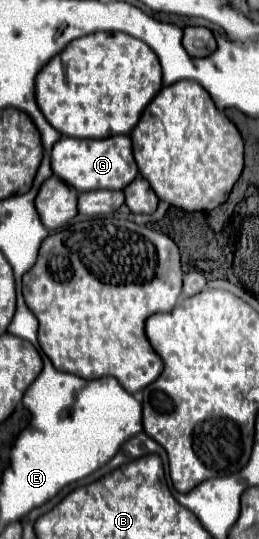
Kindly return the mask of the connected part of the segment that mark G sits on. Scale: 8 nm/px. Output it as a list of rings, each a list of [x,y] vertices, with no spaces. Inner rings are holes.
[[[125,134],[99,138],[99,140],[79,140],[63,136],[51,150],[51,170],[63,182],[73,186],[77,192],[85,190],[123,190],[137,176],[137,164],[131,152],[131,138]]]

